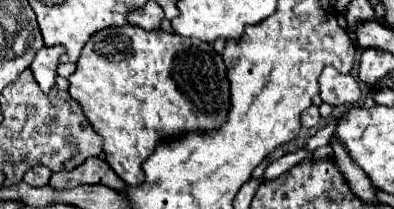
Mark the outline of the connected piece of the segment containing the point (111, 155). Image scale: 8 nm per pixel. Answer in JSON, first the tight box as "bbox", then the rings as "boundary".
{"bbox":[69,26,229,186],"boundary":[[[109,26],[99,30],[85,44],[77,70],[69,76],[69,94],[83,108],[87,122],[103,138],[107,164],[129,186],[143,182],[141,164],[155,152],[161,140],[181,136],[189,130],[213,130],[225,122],[229,110],[229,82],[225,78],[223,58],[207,42],[181,38],[161,28],[145,32],[139,26]]]}

